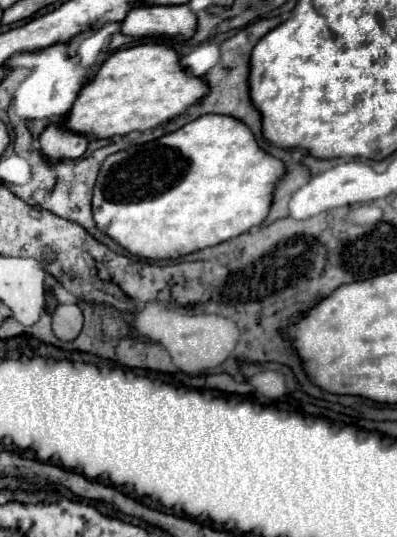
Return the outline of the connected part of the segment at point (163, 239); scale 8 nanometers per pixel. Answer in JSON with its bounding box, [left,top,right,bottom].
[93,114,283,260]

